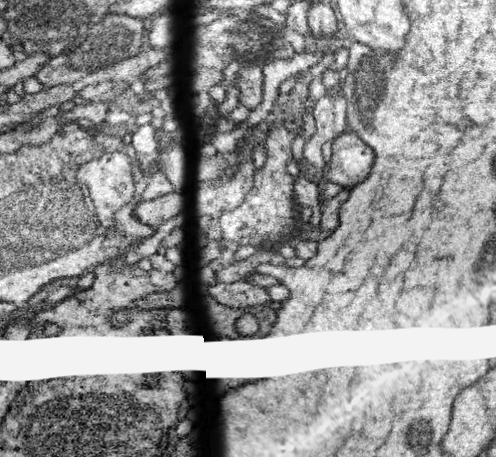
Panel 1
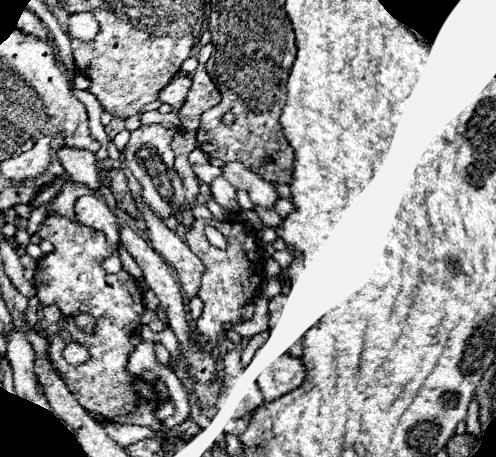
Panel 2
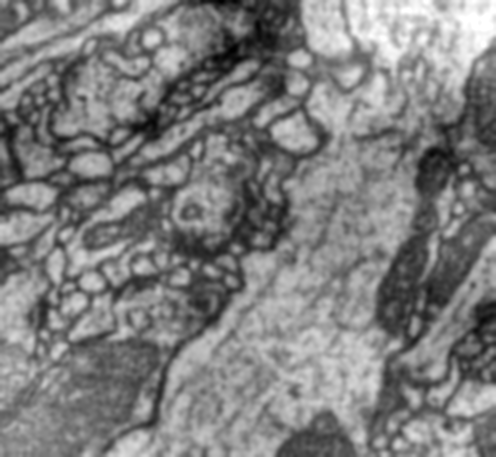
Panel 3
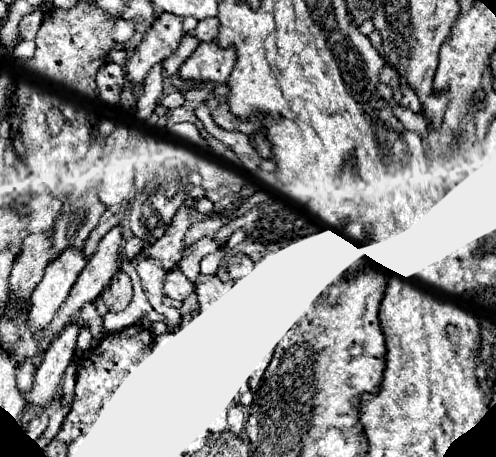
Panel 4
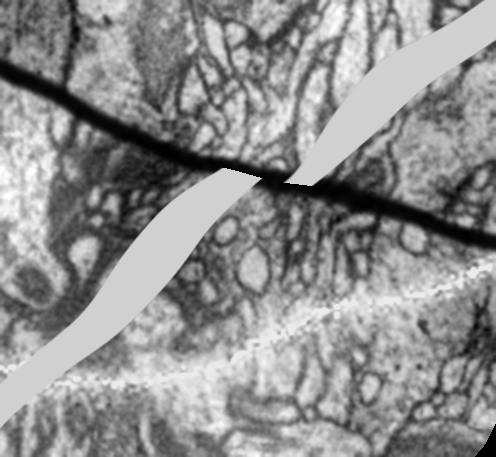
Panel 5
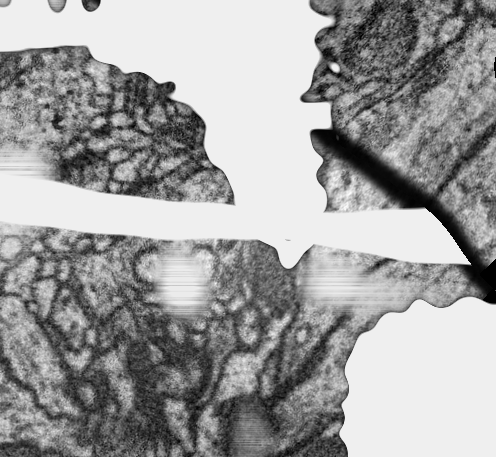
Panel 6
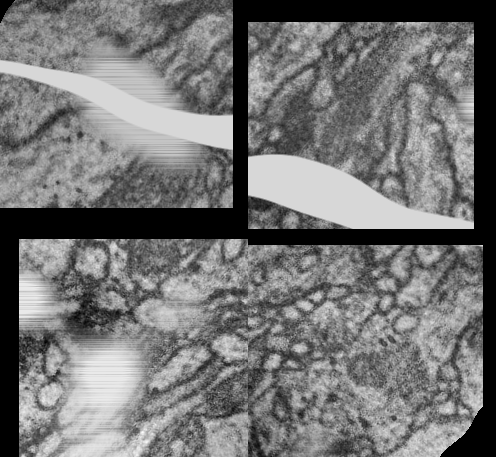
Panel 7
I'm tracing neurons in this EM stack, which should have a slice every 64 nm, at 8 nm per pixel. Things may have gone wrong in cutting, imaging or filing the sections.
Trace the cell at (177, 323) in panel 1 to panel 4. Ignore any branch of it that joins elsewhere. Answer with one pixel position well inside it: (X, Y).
(177, 285)

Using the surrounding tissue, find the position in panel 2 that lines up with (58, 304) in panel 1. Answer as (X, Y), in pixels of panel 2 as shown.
(73, 54)

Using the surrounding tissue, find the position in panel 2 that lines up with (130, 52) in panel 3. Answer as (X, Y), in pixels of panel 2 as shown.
(70, 330)

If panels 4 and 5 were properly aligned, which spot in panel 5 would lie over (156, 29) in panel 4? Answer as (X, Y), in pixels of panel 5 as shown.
(341, 401)

